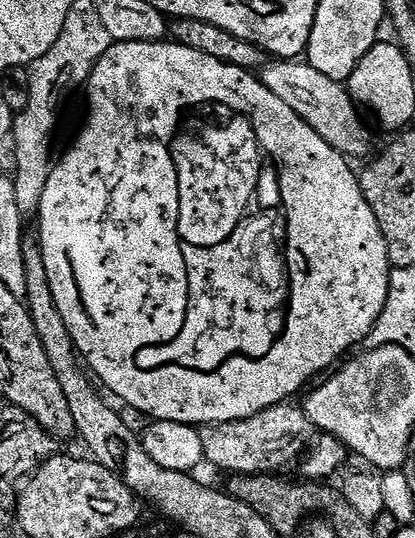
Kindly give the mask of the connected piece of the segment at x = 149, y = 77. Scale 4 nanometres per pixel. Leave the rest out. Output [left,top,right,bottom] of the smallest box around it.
[38,39,390,427]

